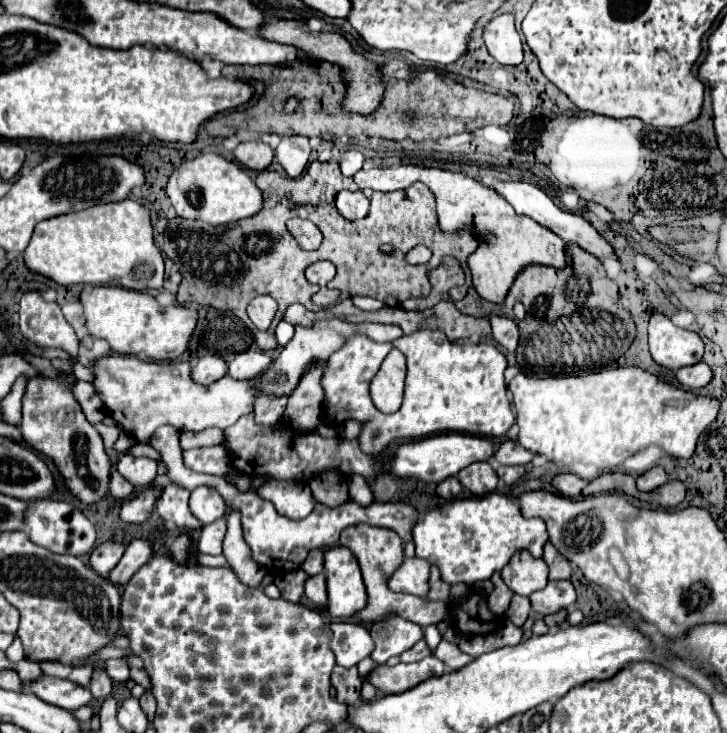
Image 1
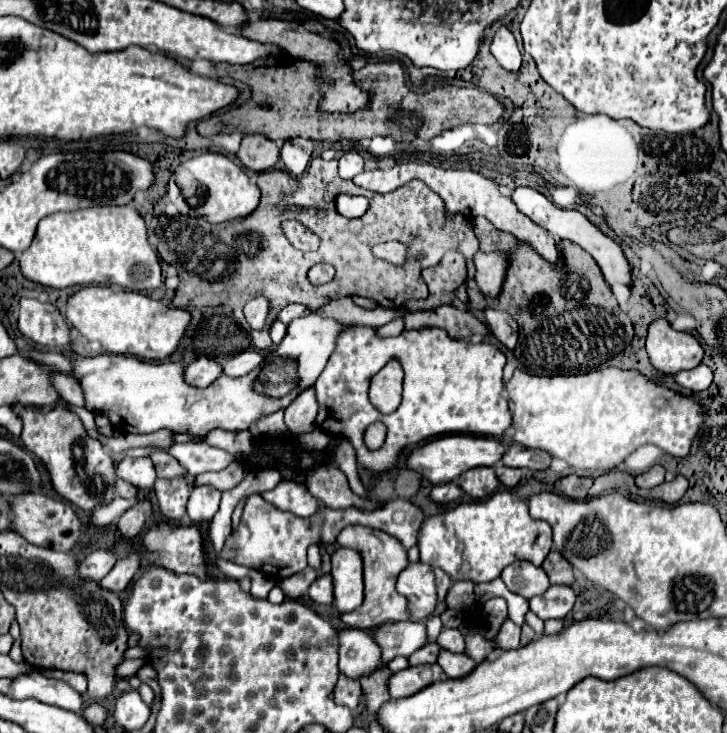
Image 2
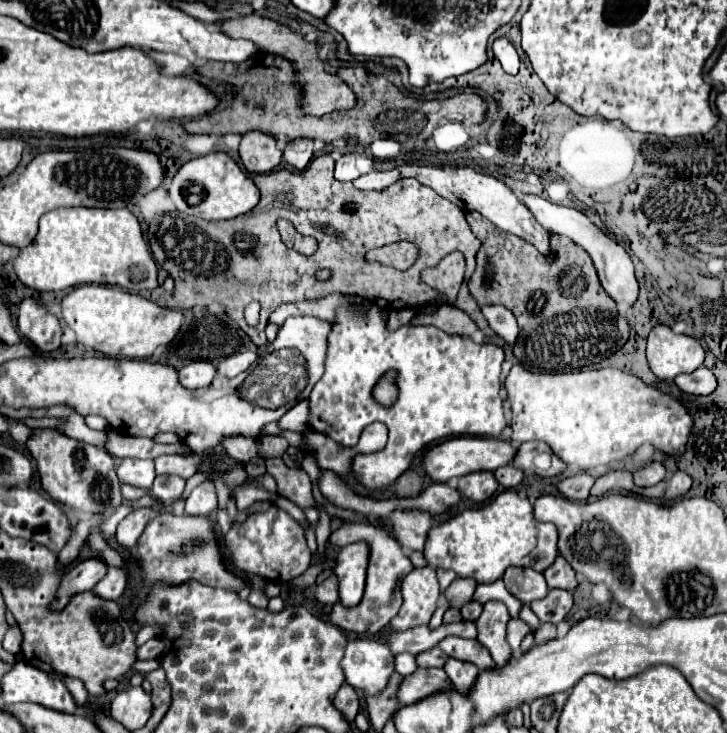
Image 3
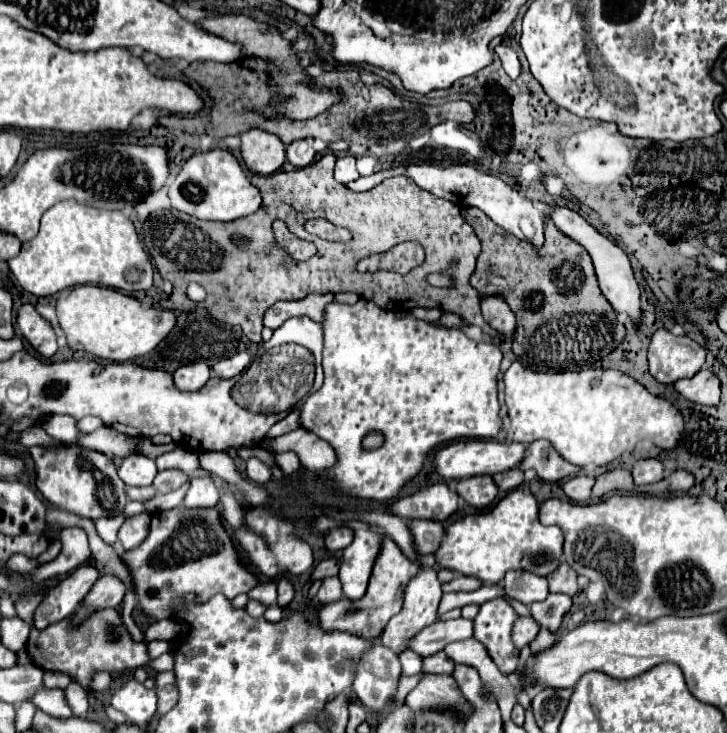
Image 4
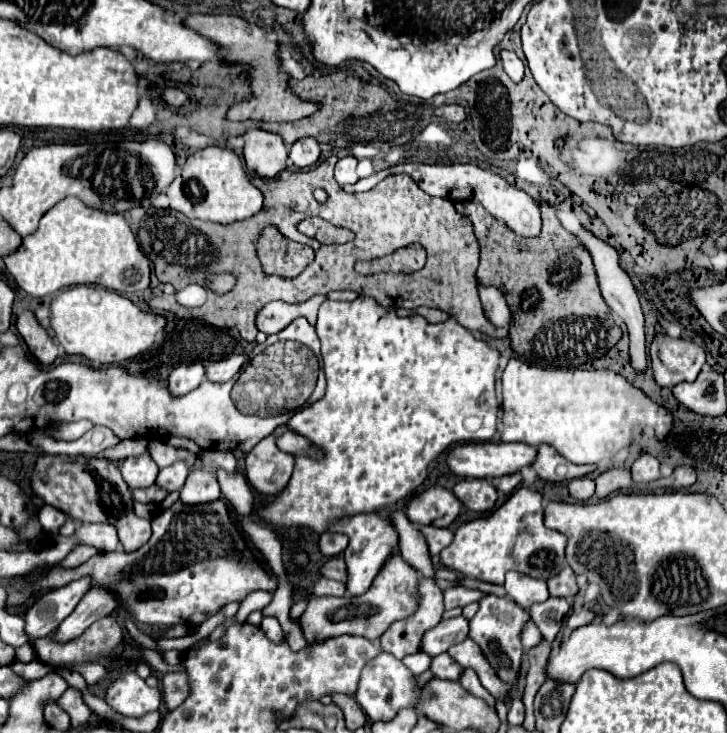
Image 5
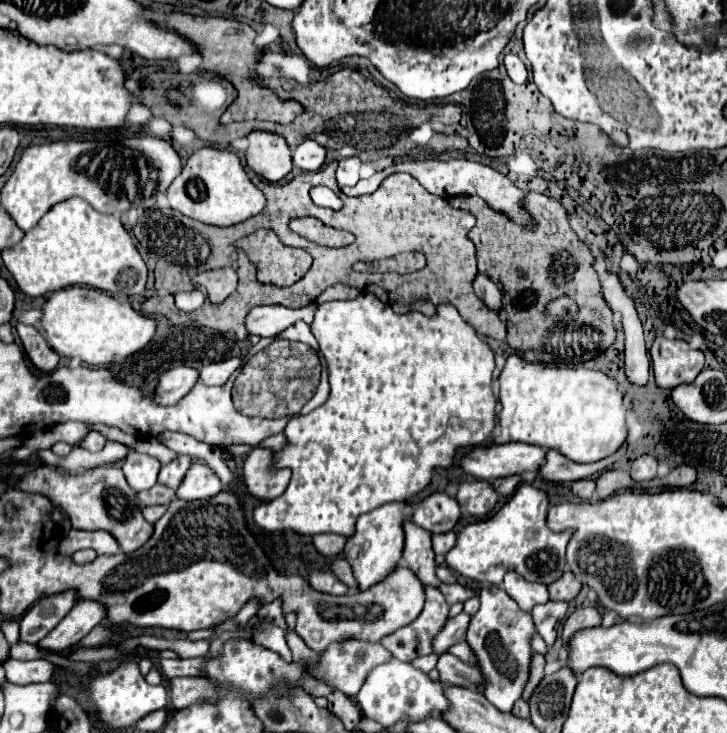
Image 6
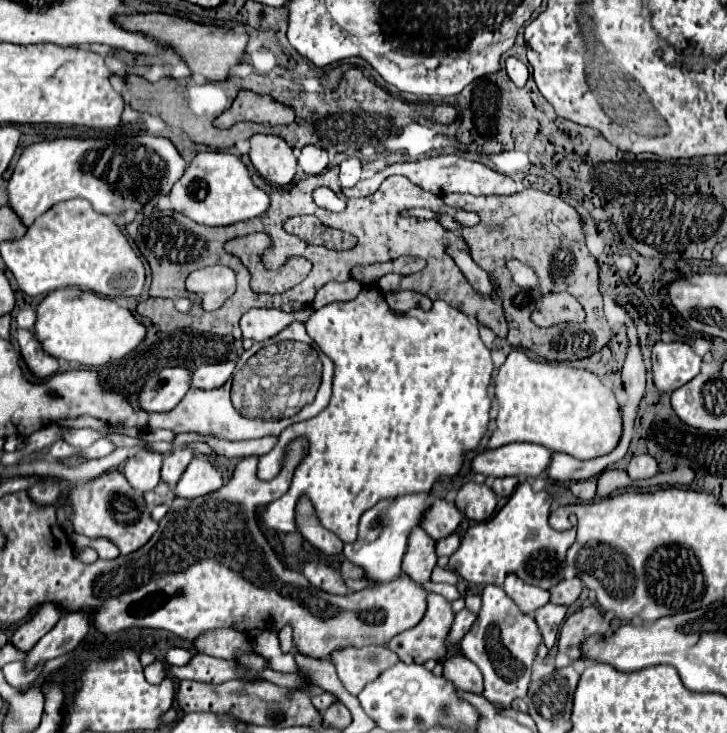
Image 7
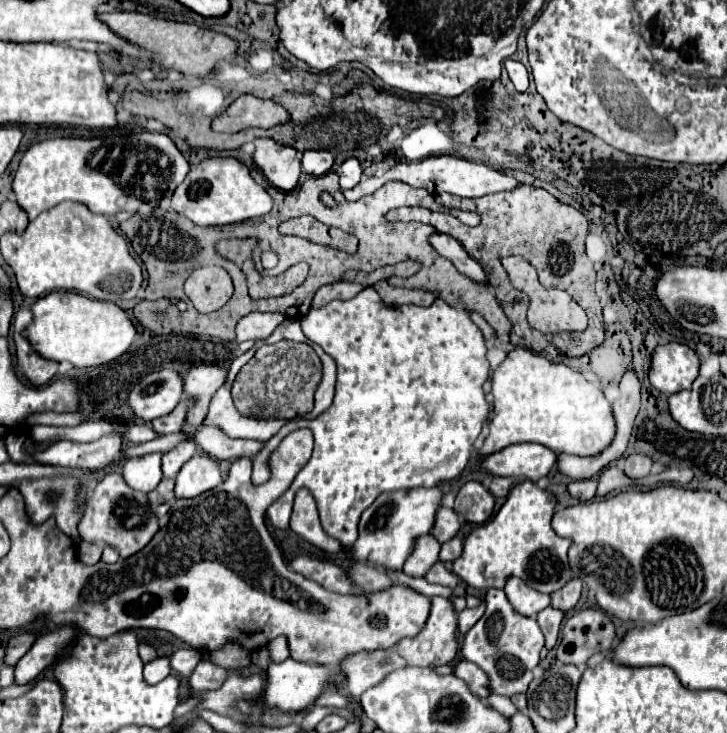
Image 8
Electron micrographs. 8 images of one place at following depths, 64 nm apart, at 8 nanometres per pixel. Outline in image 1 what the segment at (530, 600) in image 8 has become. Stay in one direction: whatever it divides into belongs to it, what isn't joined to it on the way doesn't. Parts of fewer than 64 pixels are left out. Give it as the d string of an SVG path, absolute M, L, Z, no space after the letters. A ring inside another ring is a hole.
M520 552L502 568L500 576L512 592L530 596L548 584L548 566L544 560L536 560L528 556L528 552Z

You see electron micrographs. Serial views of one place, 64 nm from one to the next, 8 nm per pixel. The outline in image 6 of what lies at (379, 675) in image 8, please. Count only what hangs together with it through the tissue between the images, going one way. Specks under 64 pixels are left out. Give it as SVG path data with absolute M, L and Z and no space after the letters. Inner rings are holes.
M346 640L346 642L340 642L340 644L328 646L328 652L322 654L320 664L314 670L314 678L322 680L330 688L336 688L336 690L344 692L346 696L356 696L358 690L362 688L362 684L366 682L368 674L372 672L372 668L388 662L390 658L392 658L392 654L382 644L360 642L360 640Z

